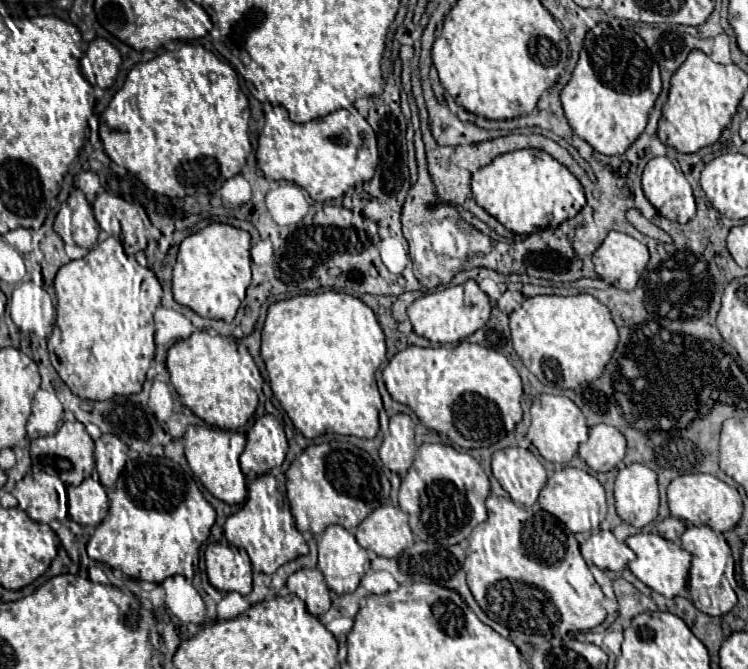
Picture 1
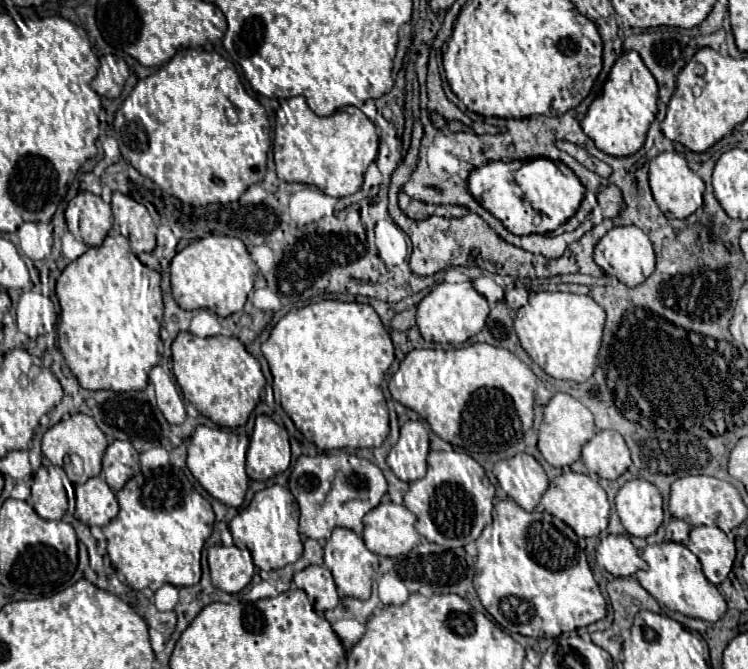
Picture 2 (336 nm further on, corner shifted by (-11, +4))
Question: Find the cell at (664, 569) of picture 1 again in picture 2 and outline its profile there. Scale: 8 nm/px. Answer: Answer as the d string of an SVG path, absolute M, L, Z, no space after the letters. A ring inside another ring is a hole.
M661 542L661 544L651 544L641 552L643 560L649 564L649 570L639 570L635 576L639 584L665 608L679 612L683 616L691 618L701 618L707 622L717 622L723 618L727 610L725 598L719 594L717 586L713 586L697 560L697 556L683 544L677 542Z

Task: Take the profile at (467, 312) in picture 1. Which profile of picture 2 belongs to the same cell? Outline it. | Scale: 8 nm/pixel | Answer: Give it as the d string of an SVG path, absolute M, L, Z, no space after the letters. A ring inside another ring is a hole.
M469 280L459 284L437 284L417 306L417 326L427 342L435 344L463 344L475 336L489 316L487 300L471 286Z

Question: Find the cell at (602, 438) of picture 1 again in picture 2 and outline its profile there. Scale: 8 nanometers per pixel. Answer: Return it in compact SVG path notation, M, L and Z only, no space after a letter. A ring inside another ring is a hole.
M615 430L597 432L585 446L581 460L599 478L617 480L629 466L631 456L623 436Z

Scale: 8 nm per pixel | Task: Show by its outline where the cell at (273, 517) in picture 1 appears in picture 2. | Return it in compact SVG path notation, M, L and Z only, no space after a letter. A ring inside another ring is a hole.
M275 484L257 492L251 504L229 522L229 530L233 534L235 546L245 546L253 556L253 564L269 572L293 564L303 554L303 542L297 532L297 522L299 522L299 506L293 494L289 492L289 488Z

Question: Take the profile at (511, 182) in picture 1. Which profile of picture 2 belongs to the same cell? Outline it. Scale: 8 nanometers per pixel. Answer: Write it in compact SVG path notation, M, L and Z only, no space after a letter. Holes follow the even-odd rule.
M547 158L487 162L469 174L467 190L515 236L553 232L577 212L585 194L581 180L571 168L567 168L563 162L553 162ZM537 214L541 214L543 220L539 226L533 226L533 218Z

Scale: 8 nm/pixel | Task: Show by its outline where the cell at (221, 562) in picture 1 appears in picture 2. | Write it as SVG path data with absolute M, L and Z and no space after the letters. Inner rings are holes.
M211 546L207 550L207 562L213 586L223 592L237 594L253 578L253 560L247 550L241 550L237 546Z

